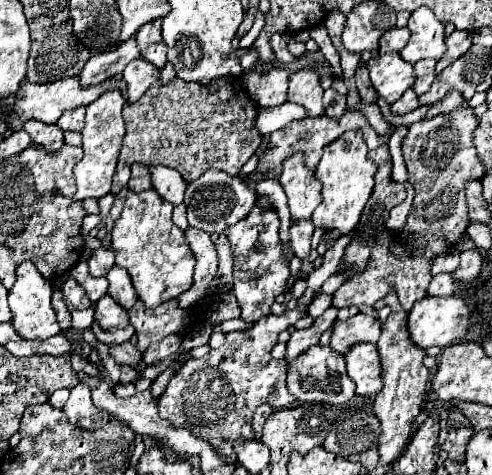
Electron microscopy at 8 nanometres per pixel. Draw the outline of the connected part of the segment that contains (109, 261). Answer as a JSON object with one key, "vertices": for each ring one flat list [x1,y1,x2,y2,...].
{"vertices":[[111,247,97,249,87,263,89,263,89,271,93,277,103,277,115,265,115,253,111,251]]}

